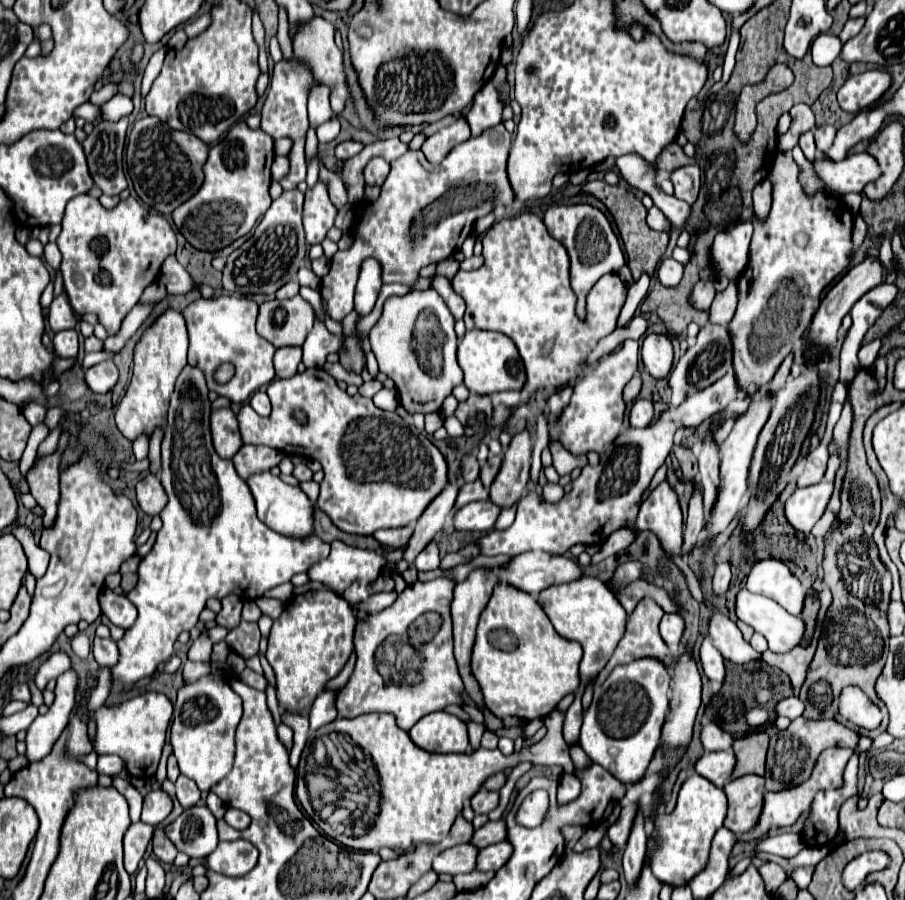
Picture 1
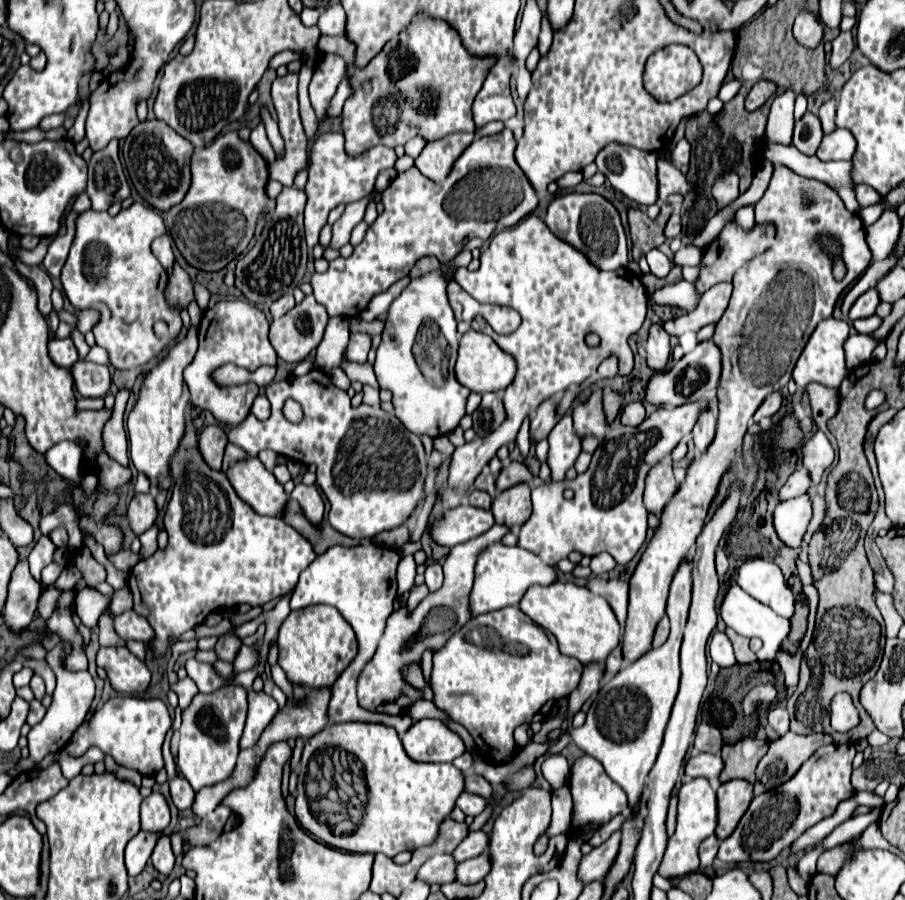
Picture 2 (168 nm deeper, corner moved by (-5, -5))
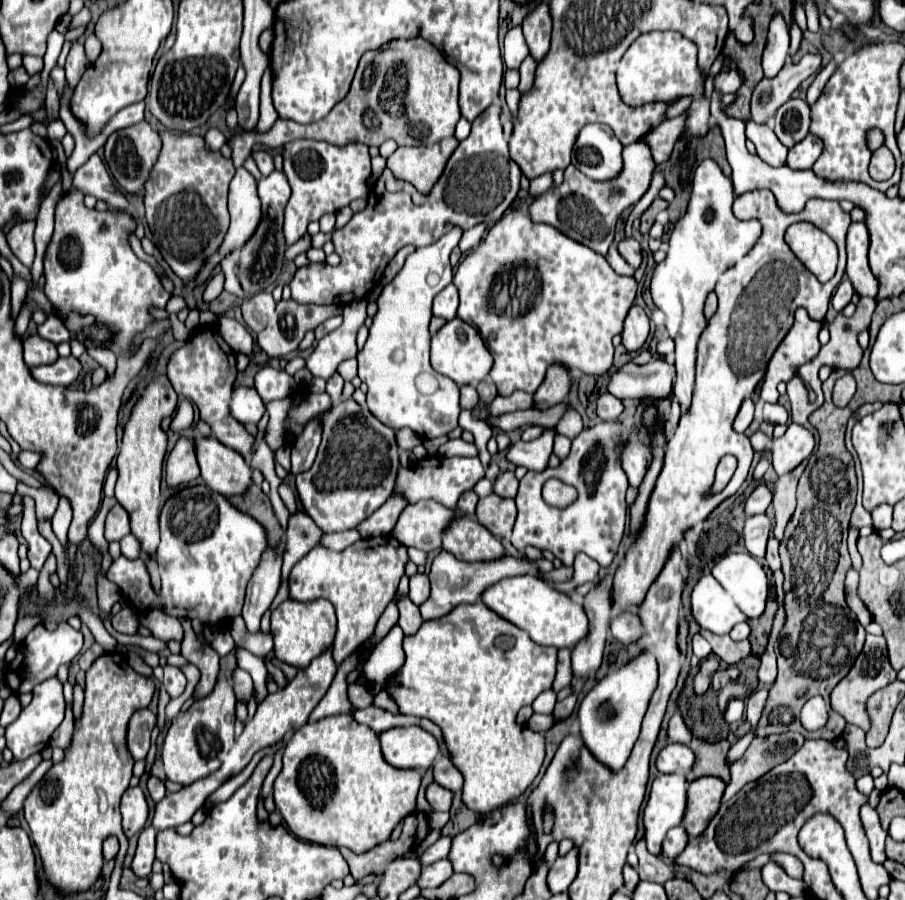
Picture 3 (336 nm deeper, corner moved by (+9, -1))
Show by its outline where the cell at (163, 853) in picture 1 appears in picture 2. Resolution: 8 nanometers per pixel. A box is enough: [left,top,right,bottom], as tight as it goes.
[151,836,175,874]

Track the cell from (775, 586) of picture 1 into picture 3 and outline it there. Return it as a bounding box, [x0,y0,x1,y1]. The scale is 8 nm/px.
[713,554,769,618]

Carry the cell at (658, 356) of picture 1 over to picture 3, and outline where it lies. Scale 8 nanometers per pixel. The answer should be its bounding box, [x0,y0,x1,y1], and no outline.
[623,306,649,352]

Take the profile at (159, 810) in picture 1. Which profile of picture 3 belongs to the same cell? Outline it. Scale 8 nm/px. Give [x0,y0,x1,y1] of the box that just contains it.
[121,786,149,838]

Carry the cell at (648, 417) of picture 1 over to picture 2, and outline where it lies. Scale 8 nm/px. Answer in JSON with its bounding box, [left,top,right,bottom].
[621,402,645,426]

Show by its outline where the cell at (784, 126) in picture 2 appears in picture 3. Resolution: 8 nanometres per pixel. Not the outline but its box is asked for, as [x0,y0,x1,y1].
[763,16,789,78]

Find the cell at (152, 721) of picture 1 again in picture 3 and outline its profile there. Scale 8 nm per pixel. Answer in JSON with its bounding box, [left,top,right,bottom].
[127,708,157,760]

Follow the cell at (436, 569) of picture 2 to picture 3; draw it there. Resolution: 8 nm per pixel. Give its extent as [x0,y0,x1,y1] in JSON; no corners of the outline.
[409,574,429,606]

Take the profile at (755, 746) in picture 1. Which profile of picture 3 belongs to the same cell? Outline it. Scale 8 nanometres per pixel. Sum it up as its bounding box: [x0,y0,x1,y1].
[691,738,731,780]

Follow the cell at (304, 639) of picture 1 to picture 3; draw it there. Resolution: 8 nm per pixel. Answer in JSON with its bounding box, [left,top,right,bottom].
[271,600,337,670]

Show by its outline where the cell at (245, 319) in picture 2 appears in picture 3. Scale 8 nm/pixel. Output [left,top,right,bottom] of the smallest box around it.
[167,326,255,458]

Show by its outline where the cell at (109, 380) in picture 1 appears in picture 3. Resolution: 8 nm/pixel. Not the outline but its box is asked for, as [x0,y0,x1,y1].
[31,356,83,386]

